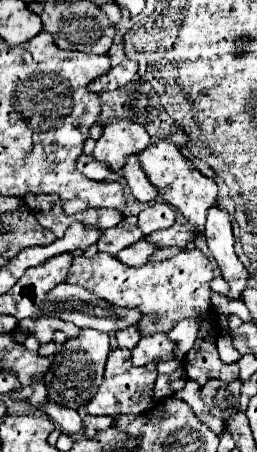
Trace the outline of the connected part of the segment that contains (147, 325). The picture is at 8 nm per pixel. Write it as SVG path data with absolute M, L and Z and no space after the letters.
M195 248L189 252L181 252L169 260L149 262L143 266L127 266L121 260L117 260L113 254L105 254L105 252L97 252L93 258L75 256L75 264L71 264L67 282L83 286L85 290L97 294L99 298L103 298L113 306L137 308L143 314L137 324L137 330L141 336L153 336L157 332L167 334L179 320L183 318L195 320L199 324L197 340L195 340L195 346L185 356L183 368L189 380L195 380L199 386L203 386L211 378L231 382L231 380L237 380L239 376L237 362L225 364L217 352L219 326L211 306L213 278L215 278L215 270L209 258Z

